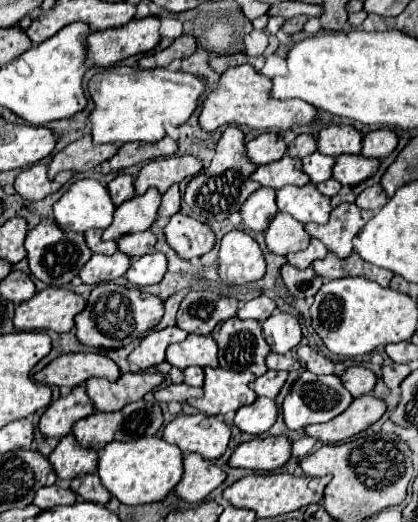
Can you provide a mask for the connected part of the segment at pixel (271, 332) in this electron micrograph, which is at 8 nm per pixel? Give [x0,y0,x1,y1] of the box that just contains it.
[264,311,302,353]

